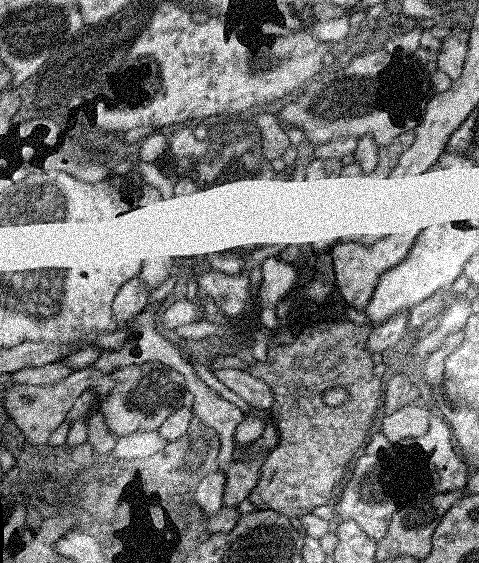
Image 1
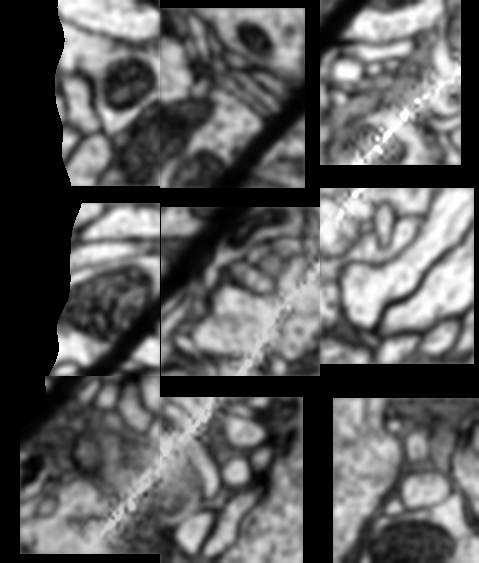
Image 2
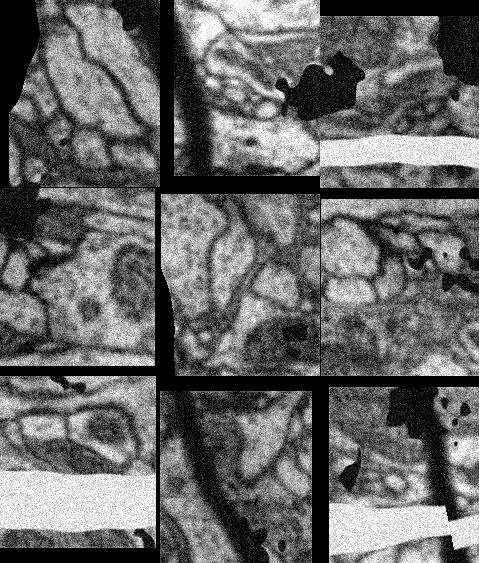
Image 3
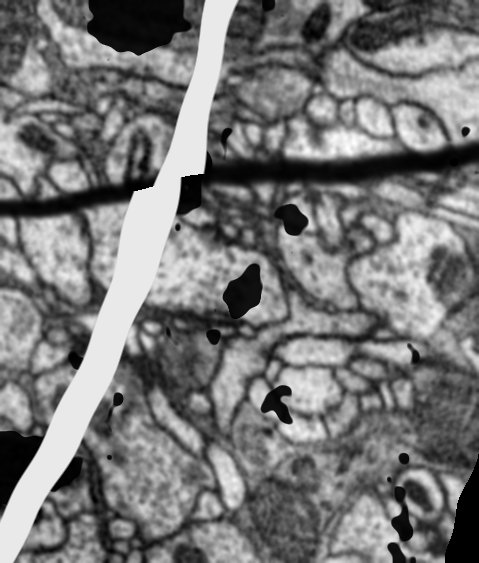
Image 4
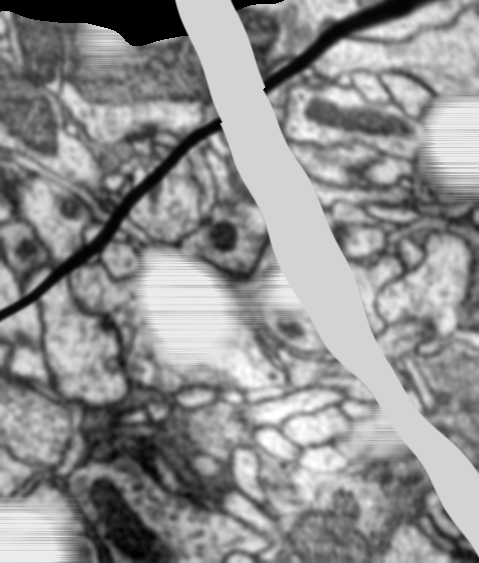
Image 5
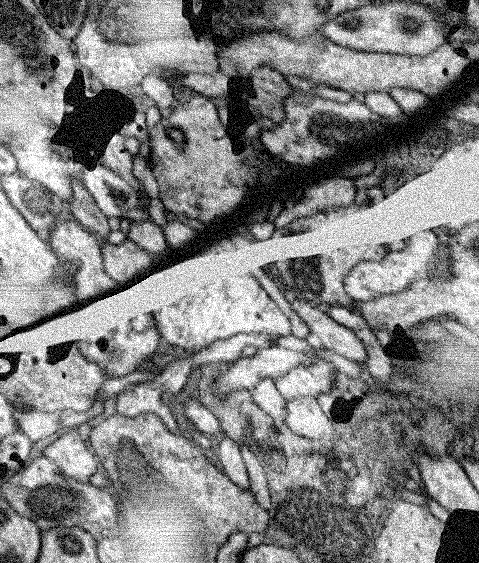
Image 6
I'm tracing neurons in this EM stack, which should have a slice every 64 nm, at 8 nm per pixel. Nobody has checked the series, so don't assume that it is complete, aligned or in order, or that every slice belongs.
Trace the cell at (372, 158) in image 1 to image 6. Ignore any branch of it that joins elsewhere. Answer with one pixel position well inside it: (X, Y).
(85, 210)

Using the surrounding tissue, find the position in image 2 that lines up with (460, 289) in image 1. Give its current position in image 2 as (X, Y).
(467, 326)

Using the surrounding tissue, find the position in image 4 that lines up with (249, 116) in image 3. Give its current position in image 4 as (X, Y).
(231, 245)

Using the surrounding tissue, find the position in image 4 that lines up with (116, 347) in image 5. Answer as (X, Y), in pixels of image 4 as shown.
(88, 255)

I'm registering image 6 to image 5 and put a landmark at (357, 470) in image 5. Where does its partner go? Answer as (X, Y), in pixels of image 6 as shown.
(353, 445)

